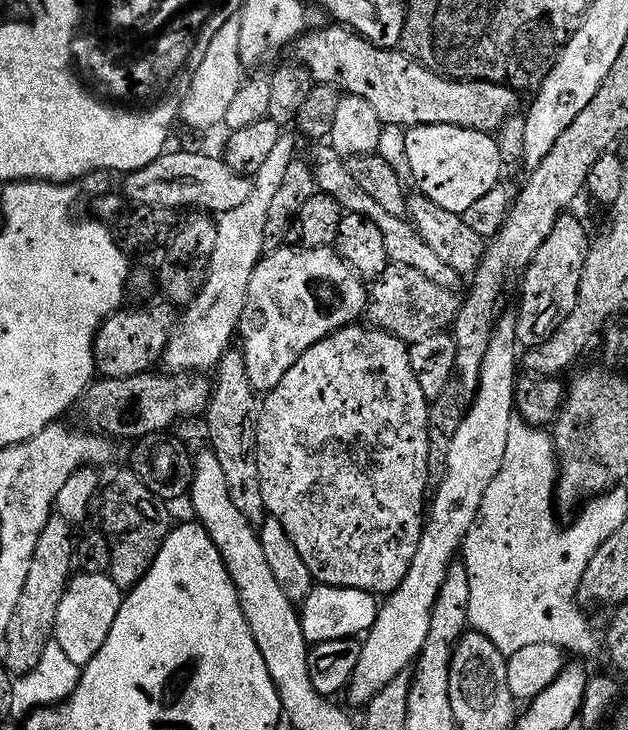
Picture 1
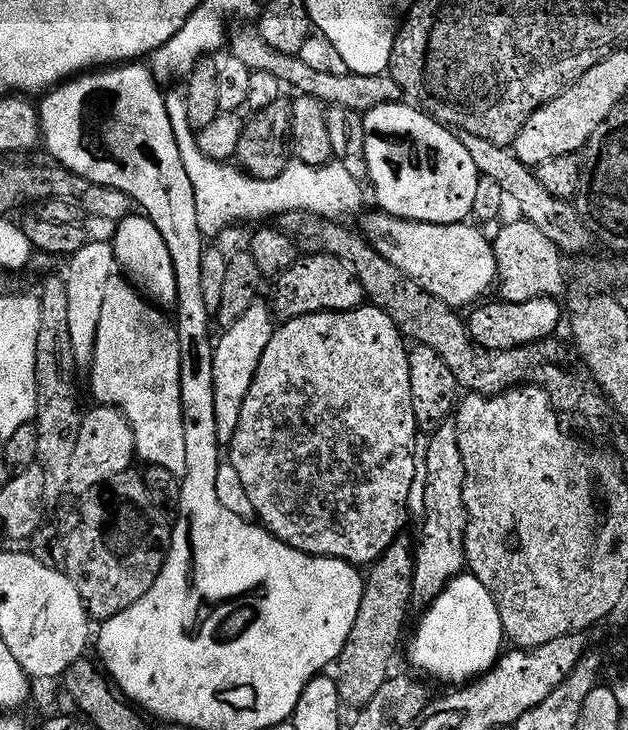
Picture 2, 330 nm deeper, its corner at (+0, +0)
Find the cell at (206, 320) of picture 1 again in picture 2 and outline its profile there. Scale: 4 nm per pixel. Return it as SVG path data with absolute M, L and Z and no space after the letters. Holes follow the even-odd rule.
M92 406L83 413L78 430L78 446L74 450L74 458L70 458L70 482L68 492L85 494L90 489L104 484L115 475L129 471L133 467L132 460L137 459L134 430L128 425L119 408Z

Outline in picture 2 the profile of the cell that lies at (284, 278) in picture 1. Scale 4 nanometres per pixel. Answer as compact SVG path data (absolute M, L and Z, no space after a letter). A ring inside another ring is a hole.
M258 302L234 322L223 333L224 337L215 341L214 347L214 418L218 418L218 438L221 445L231 445L234 430L238 430L238 414L242 414L242 402L246 402L246 394L250 390L250 382L254 382L254 374L258 370L258 362L262 362L262 354L266 354L266 346L270 346L270 338L274 331L272 309L267 303Z

